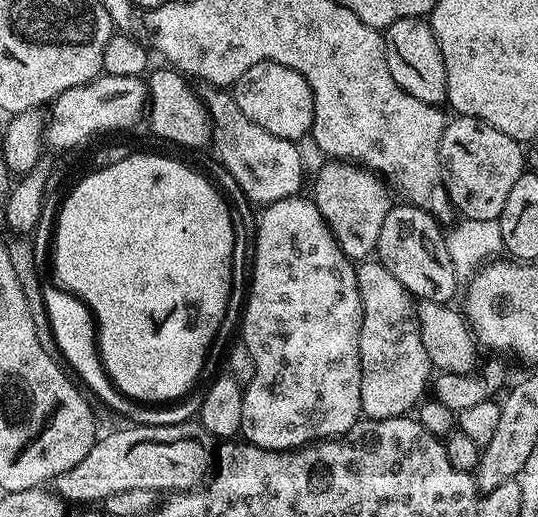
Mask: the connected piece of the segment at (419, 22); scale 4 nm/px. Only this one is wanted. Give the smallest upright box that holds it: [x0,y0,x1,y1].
[384,17,446,106]

